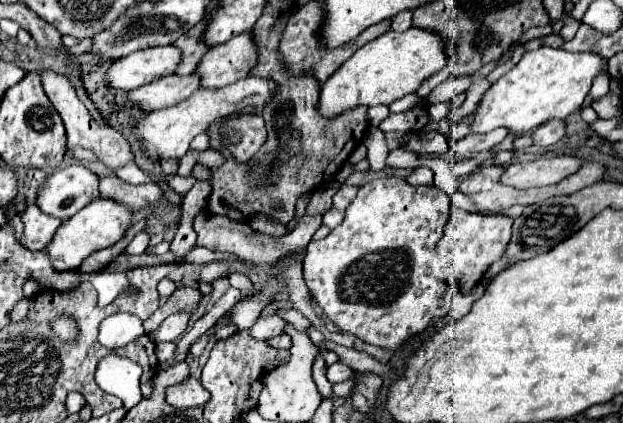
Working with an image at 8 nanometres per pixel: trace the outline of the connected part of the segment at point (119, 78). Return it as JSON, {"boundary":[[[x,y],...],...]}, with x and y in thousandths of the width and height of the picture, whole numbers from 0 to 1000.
{"boundary":[[[278,104],[220,118],[185,142],[172,170],[172,199],[191,213],[217,213],[236,194],[246,194],[249,184],[281,175],[291,142],[291,118]]]}

